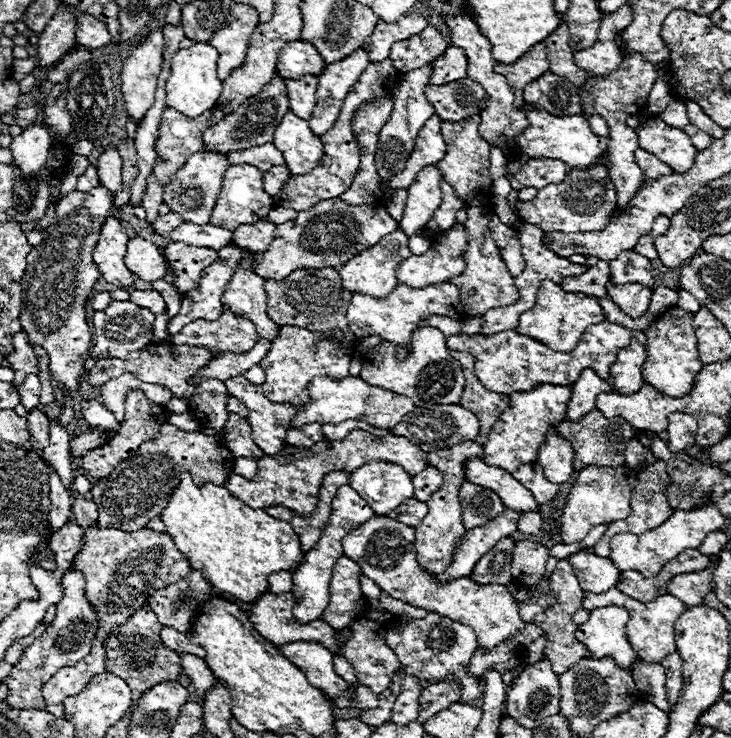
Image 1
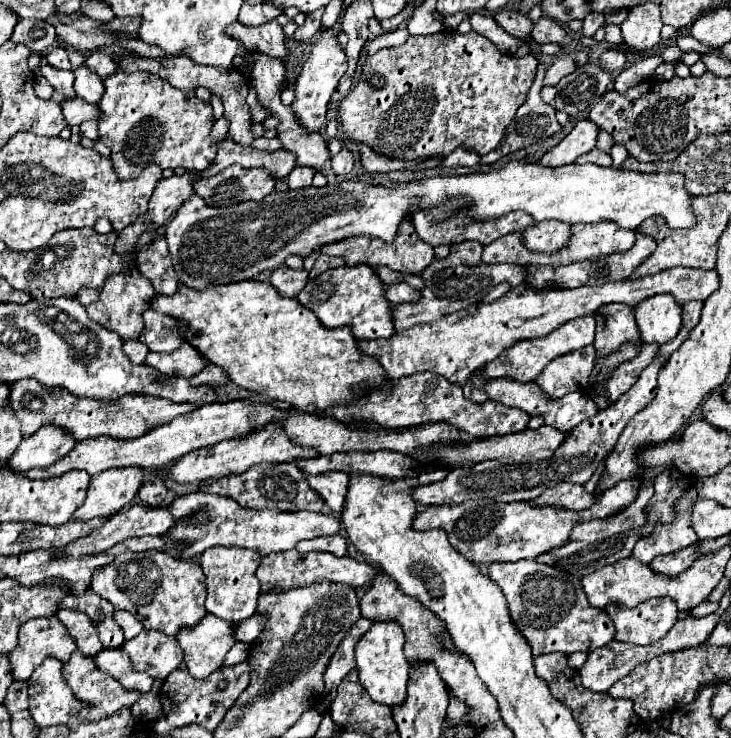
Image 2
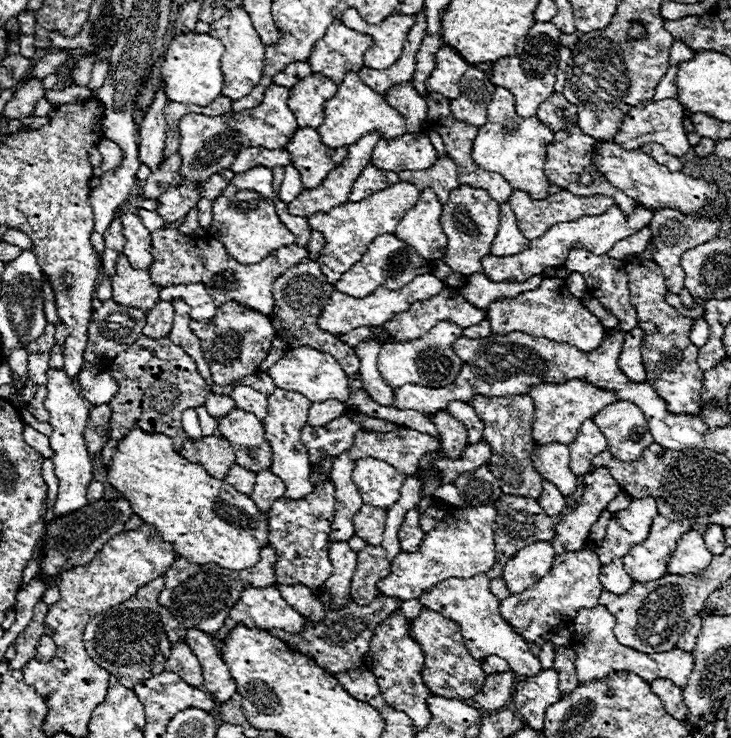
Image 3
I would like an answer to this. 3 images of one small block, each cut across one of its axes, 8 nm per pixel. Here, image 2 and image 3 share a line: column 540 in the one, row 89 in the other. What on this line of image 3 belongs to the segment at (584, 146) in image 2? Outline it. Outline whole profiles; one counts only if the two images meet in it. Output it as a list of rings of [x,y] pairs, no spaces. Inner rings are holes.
[[[164,86],[154,94],[154,100],[144,116],[144,120],[138,124],[138,160],[140,164],[146,164],[150,170],[156,170],[162,162],[164,152],[164,138],[166,138],[166,120],[164,120],[164,106],[168,98],[164,92]]]

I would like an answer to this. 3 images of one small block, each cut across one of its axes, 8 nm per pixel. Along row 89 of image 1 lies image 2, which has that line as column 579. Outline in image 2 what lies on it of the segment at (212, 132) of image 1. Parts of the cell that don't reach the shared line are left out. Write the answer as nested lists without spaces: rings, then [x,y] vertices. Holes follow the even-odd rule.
[[[636,230],[636,242],[630,250],[626,252],[614,252],[608,256],[598,256],[590,262],[576,262],[570,266],[560,266],[560,268],[548,268],[548,266],[528,266],[530,272],[530,284],[532,286],[546,286],[556,282],[560,288],[576,288],[576,286],[600,286],[604,282],[622,282],[626,278],[630,278],[630,274],[648,258],[648,254],[652,254],[656,250],[656,242],[654,238],[648,238],[646,234],[640,234],[640,230]]]

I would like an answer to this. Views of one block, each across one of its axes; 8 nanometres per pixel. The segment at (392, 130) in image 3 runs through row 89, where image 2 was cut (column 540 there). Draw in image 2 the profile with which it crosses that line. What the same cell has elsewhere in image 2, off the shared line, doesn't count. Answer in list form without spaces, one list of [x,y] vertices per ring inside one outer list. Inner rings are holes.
[[[582,316],[582,318],[566,322],[564,326],[556,328],[554,332],[550,332],[544,338],[516,342],[514,346],[508,348],[506,356],[500,356],[498,360],[494,360],[494,362],[490,362],[490,364],[484,366],[484,374],[474,380],[474,386],[482,388],[484,378],[500,378],[500,376],[508,376],[508,378],[514,378],[514,380],[520,380],[520,382],[530,382],[530,380],[534,380],[542,372],[542,368],[546,366],[546,362],[550,362],[552,358],[590,346],[594,342],[594,328],[596,328],[594,318],[592,316]]]

